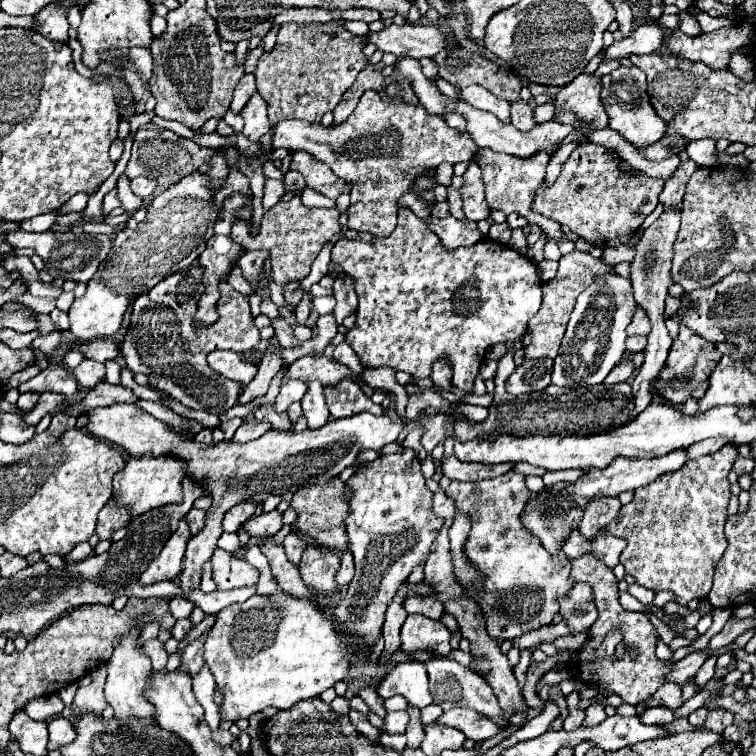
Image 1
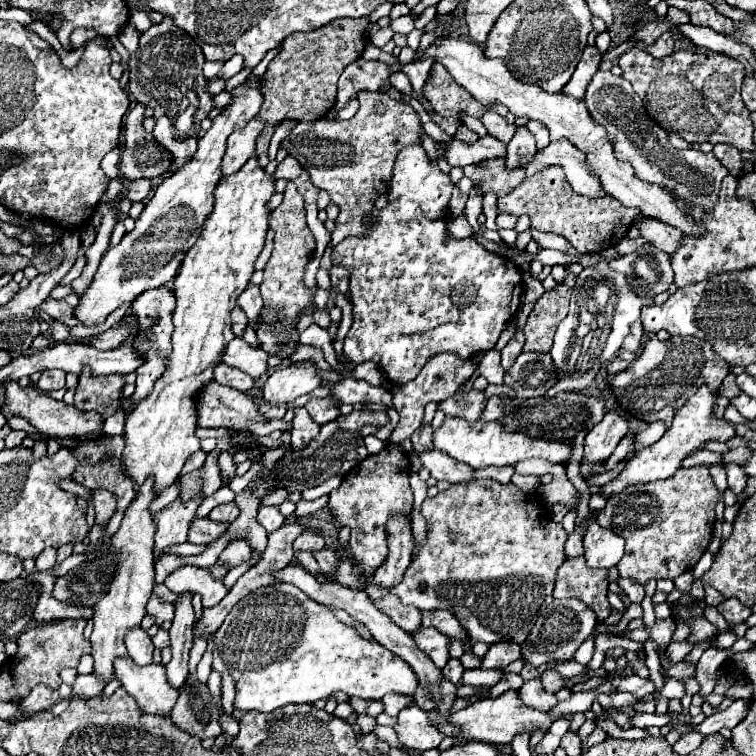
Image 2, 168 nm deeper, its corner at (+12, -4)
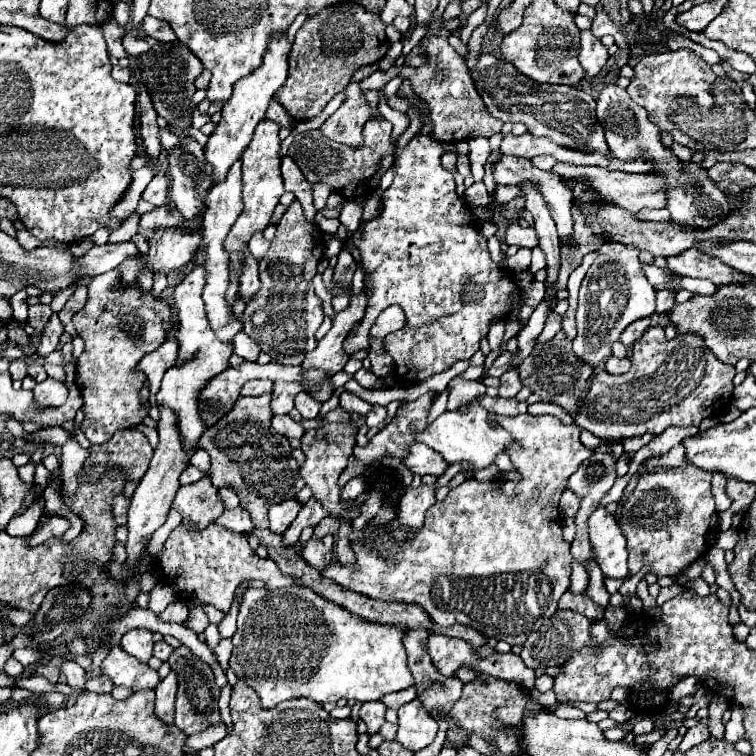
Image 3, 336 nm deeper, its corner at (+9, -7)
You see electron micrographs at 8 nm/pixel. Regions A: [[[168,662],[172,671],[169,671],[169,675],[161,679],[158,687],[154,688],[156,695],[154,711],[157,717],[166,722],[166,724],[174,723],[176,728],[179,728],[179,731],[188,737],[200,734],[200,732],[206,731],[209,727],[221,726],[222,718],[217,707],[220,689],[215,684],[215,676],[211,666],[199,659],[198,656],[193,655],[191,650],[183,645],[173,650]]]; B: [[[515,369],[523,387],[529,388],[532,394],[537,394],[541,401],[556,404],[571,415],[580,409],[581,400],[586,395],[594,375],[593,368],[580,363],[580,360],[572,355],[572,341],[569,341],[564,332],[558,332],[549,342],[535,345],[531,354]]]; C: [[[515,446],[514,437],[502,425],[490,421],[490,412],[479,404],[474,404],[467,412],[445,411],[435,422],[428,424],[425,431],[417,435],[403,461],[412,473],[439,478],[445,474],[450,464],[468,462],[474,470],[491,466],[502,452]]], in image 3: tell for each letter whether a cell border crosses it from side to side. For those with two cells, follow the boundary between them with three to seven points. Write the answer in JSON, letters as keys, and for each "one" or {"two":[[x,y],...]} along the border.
{"A":{"two":[[172,670],[177,674],[177,690],[173,705],[174,722]]},"B":"one","C":{"two":[[416,441],[420,441],[437,451],[449,465]]}}

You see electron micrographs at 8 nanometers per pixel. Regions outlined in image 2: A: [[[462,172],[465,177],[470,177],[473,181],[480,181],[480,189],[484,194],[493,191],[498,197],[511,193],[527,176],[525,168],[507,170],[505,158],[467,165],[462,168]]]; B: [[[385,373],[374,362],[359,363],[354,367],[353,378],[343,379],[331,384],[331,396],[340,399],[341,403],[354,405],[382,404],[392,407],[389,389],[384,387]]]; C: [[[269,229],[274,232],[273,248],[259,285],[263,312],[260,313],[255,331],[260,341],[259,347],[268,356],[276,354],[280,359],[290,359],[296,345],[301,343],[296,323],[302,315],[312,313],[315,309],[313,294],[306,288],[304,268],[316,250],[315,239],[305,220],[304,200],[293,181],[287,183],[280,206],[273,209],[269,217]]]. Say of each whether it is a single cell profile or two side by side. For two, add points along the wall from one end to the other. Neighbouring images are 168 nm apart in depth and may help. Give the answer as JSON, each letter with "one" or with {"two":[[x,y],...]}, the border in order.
{"A":"one","B":{"two":[[353,378],[365,380],[372,385],[383,385]]},"C":"one"}

